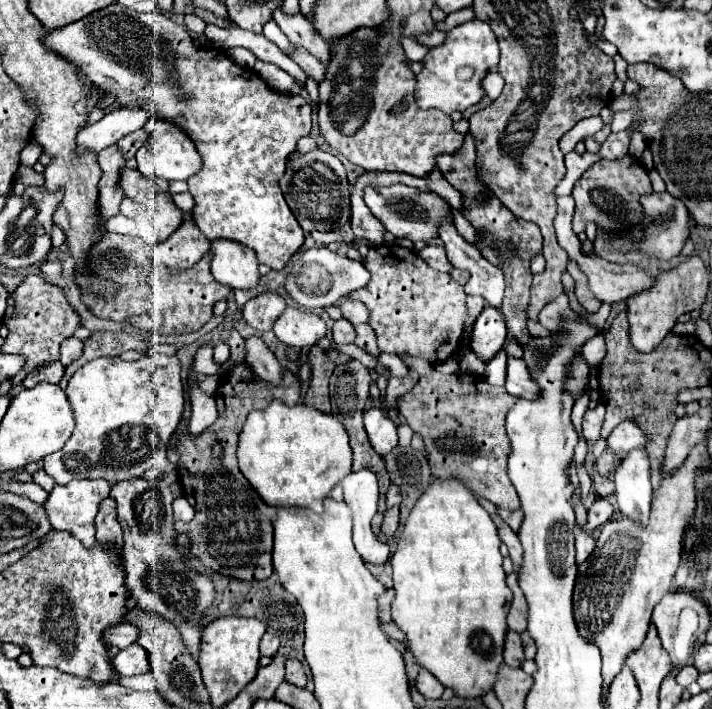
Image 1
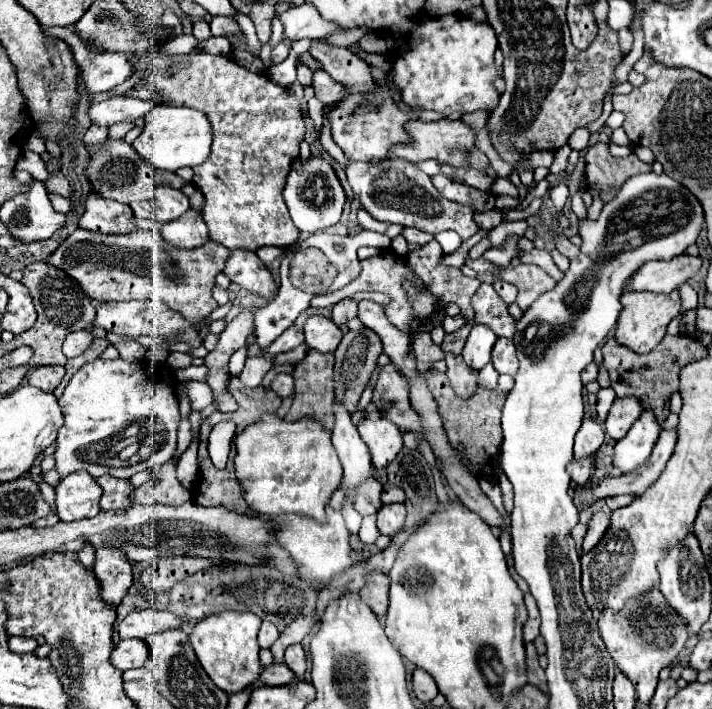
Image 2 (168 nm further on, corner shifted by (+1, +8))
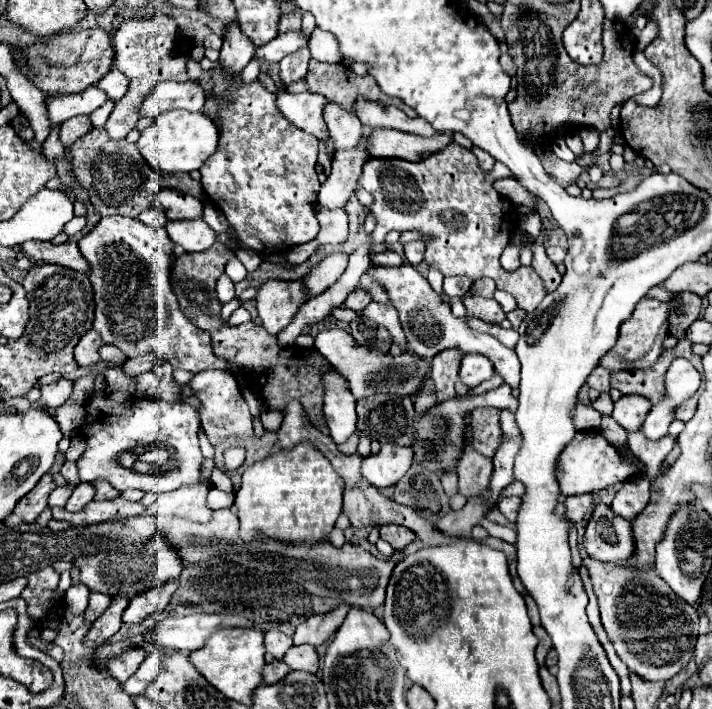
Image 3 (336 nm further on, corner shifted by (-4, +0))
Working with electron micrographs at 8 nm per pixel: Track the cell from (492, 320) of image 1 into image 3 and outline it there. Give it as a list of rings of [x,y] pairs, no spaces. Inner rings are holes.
[[[464,354],[460,366],[460,380],[466,386],[478,386],[494,374],[494,366],[486,356],[480,354]]]

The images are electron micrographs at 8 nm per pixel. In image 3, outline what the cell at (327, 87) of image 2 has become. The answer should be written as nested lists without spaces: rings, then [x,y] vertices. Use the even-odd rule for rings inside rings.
[[[328,102],[328,108],[324,108],[324,120],[328,124],[328,132],[334,140],[336,150],[348,150],[354,148],[364,134],[364,126],[360,124],[358,116],[354,112],[344,112],[338,104]]]

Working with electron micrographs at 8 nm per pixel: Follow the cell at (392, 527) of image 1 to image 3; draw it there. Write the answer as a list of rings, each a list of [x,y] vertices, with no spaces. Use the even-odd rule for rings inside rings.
[[[386,524],[380,528],[380,538],[390,542],[394,550],[402,550],[406,544],[410,544],[412,540],[416,540],[416,534],[404,526],[396,526],[396,524]]]

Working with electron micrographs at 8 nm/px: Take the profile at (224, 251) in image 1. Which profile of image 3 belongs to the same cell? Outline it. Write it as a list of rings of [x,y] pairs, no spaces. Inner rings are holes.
[[[266,280],[256,294],[256,308],[270,334],[278,334],[304,304],[304,290],[298,280]]]

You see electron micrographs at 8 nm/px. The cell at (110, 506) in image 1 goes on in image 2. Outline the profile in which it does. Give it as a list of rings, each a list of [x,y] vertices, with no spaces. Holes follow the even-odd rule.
[[[99,548],[93,570],[99,580],[105,604],[119,606],[133,584],[131,564],[127,562],[127,556],[115,548]]]

